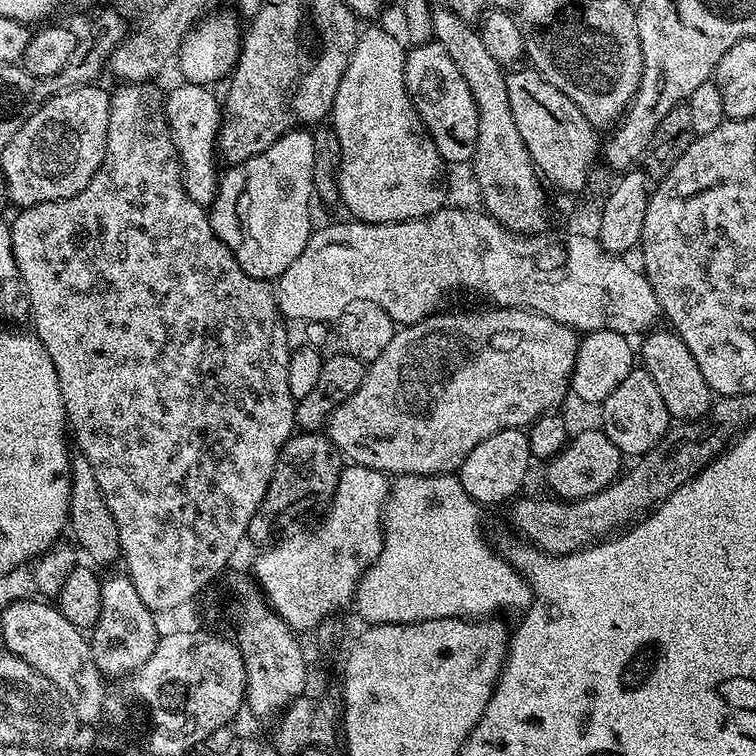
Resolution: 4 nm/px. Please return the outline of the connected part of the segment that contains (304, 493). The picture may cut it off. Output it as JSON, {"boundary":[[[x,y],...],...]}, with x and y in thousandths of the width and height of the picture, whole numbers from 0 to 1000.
{"boundary":[[[393,570],[373,590],[373,595],[368,601],[365,620],[349,655],[351,663],[341,669],[341,675],[331,685],[327,713],[344,720],[343,722],[353,721],[361,713],[358,677],[370,677],[374,672],[384,671],[385,667],[399,665],[401,661],[433,663],[442,653],[442,648],[447,643],[450,623],[456,618],[456,604],[444,591],[444,586],[427,570]]]}

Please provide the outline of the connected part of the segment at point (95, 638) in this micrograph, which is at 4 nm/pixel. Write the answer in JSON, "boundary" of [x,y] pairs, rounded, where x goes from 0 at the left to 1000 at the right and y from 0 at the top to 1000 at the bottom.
{"boundary":[[[168,759],[139,761],[132,770],[132,784],[135,802],[130,823],[119,832],[124,876],[140,897],[173,896],[188,881],[188,876],[204,865],[206,852],[212,848],[214,836],[206,832],[208,816],[196,806],[193,796],[183,791],[183,780],[177,780],[177,770]]]}

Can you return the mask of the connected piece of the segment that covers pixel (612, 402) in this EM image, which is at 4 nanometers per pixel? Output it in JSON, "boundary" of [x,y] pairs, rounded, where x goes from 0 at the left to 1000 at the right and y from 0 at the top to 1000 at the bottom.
{"boundary":[[[849,484],[837,485],[828,500],[823,500],[823,511],[812,516],[796,536],[799,561],[796,570],[817,590],[827,604],[840,606],[858,598],[877,579],[886,565],[886,552],[881,542],[881,532],[876,532],[876,521],[870,521],[870,511],[865,511],[865,500]]]}

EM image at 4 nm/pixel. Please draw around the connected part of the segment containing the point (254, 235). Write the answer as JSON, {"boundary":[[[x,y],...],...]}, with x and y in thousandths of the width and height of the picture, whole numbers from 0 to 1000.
{"boundary":[[[401,168],[376,175],[347,204],[325,209],[325,214],[306,218],[291,234],[291,245],[278,276],[283,310],[299,320],[310,336],[315,352],[331,362],[331,368],[364,373],[370,364],[405,331],[405,320],[413,313],[413,265],[415,266],[415,183]]]}

